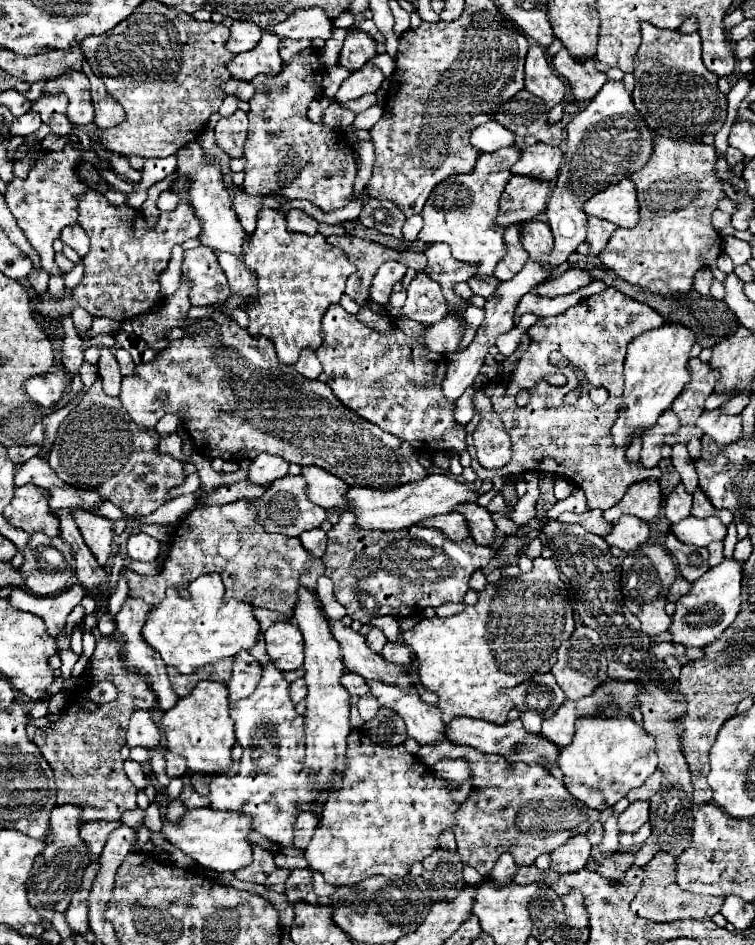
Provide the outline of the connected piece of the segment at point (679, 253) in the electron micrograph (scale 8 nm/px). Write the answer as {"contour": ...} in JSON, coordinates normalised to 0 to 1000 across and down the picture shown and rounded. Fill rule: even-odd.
{"contour":[[[866,144],[861,174],[834,184],[845,205],[848,233],[834,243],[813,246],[792,271],[797,281],[866,311],[911,309],[922,286],[946,281],[956,267],[956,252],[940,235],[951,212],[959,210],[946,174],[943,154]]]}

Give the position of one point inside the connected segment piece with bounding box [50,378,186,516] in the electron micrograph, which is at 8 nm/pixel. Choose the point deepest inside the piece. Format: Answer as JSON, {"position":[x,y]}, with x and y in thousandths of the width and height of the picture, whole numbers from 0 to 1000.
{"position":[130,473]}

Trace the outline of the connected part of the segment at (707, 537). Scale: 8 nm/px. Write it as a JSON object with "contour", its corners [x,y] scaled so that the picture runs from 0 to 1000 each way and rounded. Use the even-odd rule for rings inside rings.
{"contour":[[[911,546],[909,550],[901,550],[898,554],[887,554],[887,563],[906,576],[938,578],[946,571],[959,571],[962,557],[948,546],[930,548],[930,550]]]}

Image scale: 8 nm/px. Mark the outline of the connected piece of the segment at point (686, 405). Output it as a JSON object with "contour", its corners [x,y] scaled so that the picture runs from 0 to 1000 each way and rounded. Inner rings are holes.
{"contour":[[[927,379],[914,381],[917,402],[906,411],[906,415],[893,423],[890,434],[898,438],[903,451],[895,459],[882,461],[882,470],[911,470],[917,463],[927,463],[930,457],[922,453],[922,442],[932,436],[932,423],[946,415],[946,406],[951,402],[951,392],[940,389]]]}

